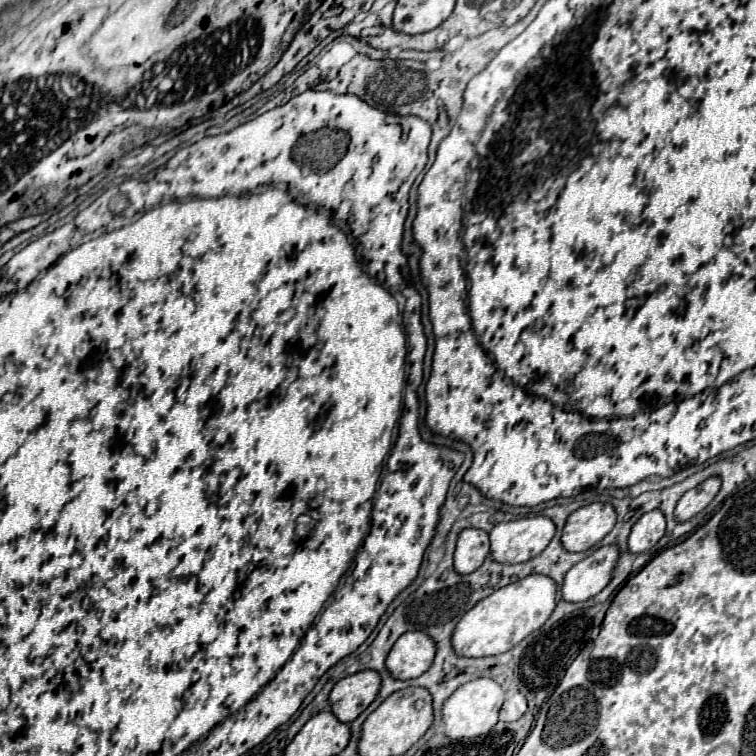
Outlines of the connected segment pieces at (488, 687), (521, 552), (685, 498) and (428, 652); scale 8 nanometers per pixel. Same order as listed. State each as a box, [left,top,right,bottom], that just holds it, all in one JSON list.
[[443,678,505,740],[489,516,555,564],[673,478,721,524],[385,632,435,680]]

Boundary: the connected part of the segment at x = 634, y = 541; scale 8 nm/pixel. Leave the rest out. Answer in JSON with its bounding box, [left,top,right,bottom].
[627,510,665,554]

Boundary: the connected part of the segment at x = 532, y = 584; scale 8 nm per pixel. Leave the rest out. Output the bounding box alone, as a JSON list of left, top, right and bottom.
[451,574,557,658]

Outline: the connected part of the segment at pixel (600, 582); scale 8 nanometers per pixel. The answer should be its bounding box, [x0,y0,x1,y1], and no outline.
[559,546,619,602]

